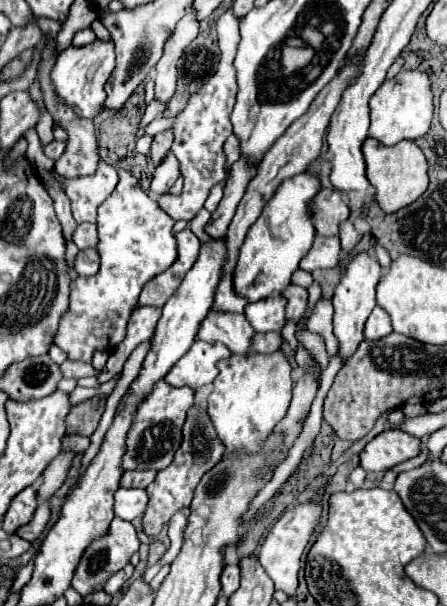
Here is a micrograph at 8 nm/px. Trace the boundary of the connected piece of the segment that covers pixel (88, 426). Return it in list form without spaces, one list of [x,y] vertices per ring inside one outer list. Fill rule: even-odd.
[[[96,395],[88,401],[72,405],[66,425],[68,425],[68,435],[92,435],[100,423],[100,417],[106,407],[106,395]]]

